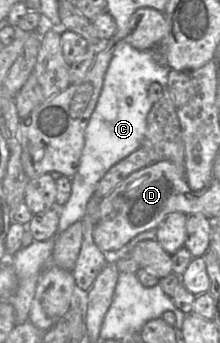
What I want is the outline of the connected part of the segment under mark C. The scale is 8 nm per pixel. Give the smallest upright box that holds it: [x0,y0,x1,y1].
[57,40,170,233]

